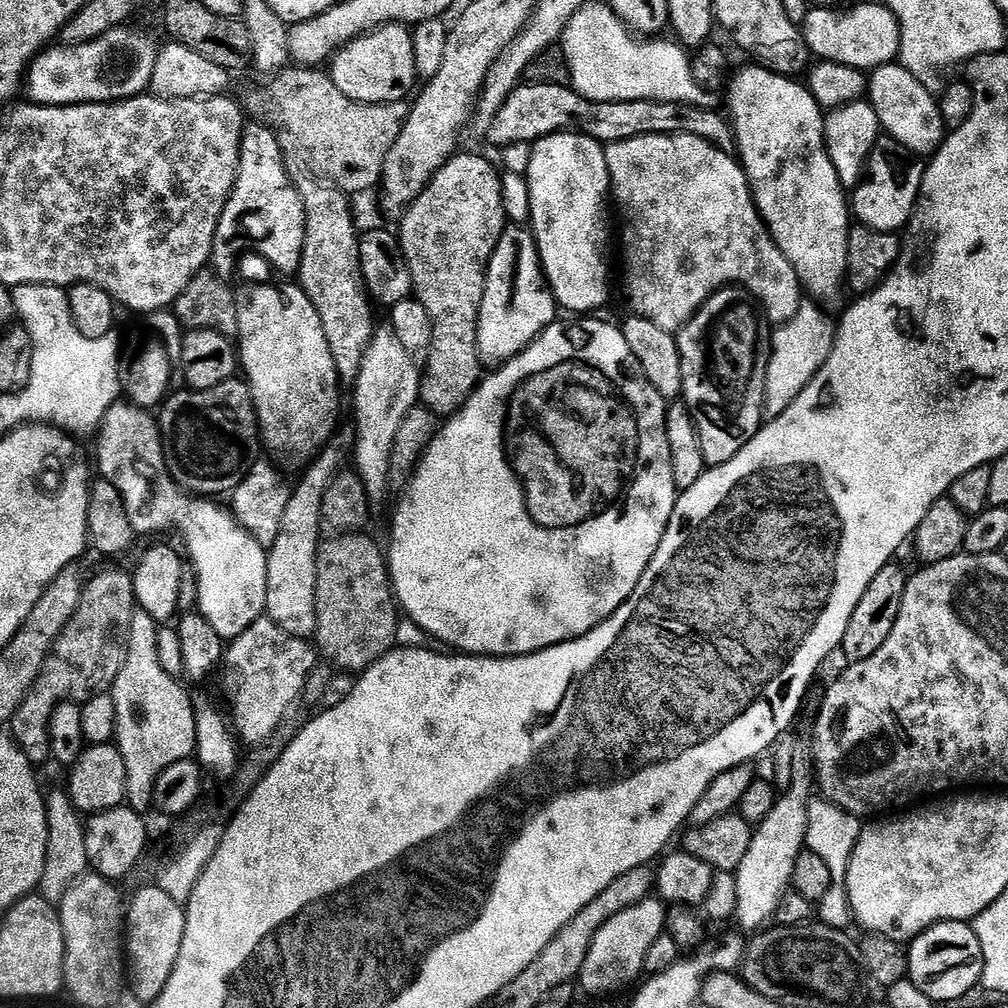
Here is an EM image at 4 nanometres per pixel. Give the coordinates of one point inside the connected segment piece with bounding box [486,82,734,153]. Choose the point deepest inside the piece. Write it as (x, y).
(532, 111)

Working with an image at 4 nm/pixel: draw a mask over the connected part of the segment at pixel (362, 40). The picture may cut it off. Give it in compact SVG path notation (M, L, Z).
M385 24L383 28L352 40L332 57L330 75L334 86L338 86L338 90L342 90L346 98L357 100L359 104L407 101L418 84L411 31L402 24Z

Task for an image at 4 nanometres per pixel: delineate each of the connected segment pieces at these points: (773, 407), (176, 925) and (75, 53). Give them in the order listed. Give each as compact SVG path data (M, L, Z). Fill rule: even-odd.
M812 302L801 303L798 314L790 318L790 322L779 325L770 336L770 351L764 379L764 414L768 420L778 418L796 401L798 394L806 390L806 386L822 370L826 358L830 358L834 330L816 309Z
M152 886L152 888L144 888L137 894L126 908L126 968L130 973L130 984L132 980L132 988L130 988L131 995L137 996L140 999L141 1005L151 1006L151 1004L160 997L162 990L166 986L166 982L170 982L170 974L174 970L174 966L178 962L178 954L182 950L182 938L186 930L186 908L185 905L174 902L174 898L170 898L170 894L163 892L159 886Z
M132 27L112 28L106 34L102 34L102 38L94 38L94 42L64 44L59 46L60 48L52 46L41 52L32 61L26 73L27 99L34 104L64 108L68 104L117 104L120 100L145 95L152 82L158 43L156 44L150 33Z

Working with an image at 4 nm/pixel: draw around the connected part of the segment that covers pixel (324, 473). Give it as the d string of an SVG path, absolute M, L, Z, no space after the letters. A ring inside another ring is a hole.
M329 446L307 465L300 485L291 489L286 502L286 514L282 514L282 530L274 546L267 549L268 573L266 574L266 616L273 620L286 634L308 640L315 637L318 614L316 613L316 549L322 540L322 498L333 476L341 469L344 452Z

